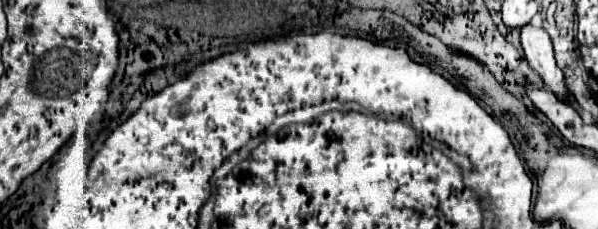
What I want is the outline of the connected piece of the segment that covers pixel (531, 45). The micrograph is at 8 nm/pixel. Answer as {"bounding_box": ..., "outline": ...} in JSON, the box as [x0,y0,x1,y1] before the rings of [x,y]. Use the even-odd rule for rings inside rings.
{"bounding_box":[519,25,569,101],"outline":[[[523,25],[523,29],[519,29],[519,33],[521,33],[521,45],[525,51],[525,59],[529,61],[529,65],[543,77],[543,81],[553,89],[553,93],[559,99],[567,101],[569,91],[565,87],[561,69],[555,65],[553,45],[551,45],[547,31],[537,25]],[[555,83],[563,85],[563,87],[555,87]]]}

